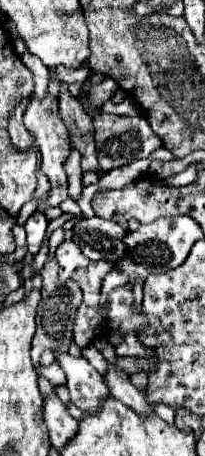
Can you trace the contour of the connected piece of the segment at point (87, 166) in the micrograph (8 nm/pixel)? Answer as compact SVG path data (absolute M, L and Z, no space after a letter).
M61 88L61 94L59 94L59 114L67 130L71 132L71 138L69 138L71 148L81 152L81 170L99 172L101 166L97 162L95 140L91 138L91 118L85 114L81 102L77 98L71 98L65 88Z

